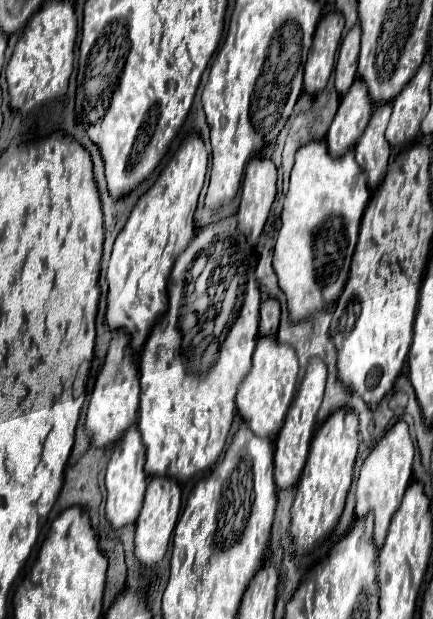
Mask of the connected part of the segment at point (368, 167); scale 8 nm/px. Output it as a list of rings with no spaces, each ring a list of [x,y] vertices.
[[[382,104],[372,112],[372,118],[364,130],[364,134],[358,138],[354,146],[356,162],[368,176],[368,188],[374,190],[380,180],[386,174],[388,158],[390,158],[390,146],[384,138],[388,120],[390,120],[390,104]]]

